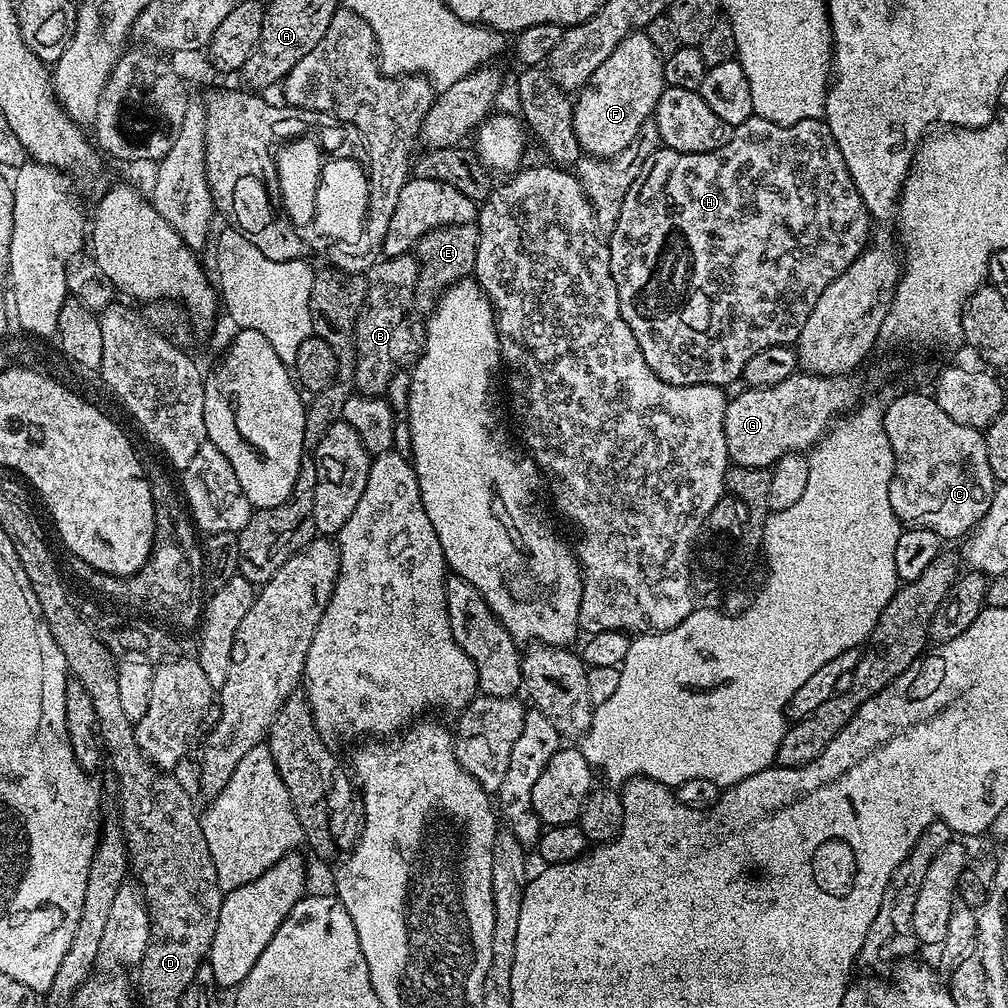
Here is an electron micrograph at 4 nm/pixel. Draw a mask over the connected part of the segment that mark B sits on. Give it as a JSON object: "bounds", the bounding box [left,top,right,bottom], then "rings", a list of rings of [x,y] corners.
{"bounds":[355,254,426,396],"rings":[[[412,254],[384,256],[366,273],[368,297],[356,320],[355,333],[355,391],[361,396],[384,396],[398,369],[416,363],[426,335],[425,321],[414,302],[419,273],[419,259]]]}

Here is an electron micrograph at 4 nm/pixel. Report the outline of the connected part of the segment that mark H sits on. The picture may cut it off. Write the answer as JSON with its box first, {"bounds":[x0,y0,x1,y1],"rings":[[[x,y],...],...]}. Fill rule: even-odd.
{"bounds":[606,114,873,386],"rings":[[[753,114],[746,122],[731,129],[728,141],[723,146],[709,152],[679,152],[673,148],[657,147],[652,156],[646,158],[642,174],[638,174],[634,186],[626,190],[622,214],[618,214],[618,222],[606,243],[610,254],[610,270],[618,286],[622,318],[634,334],[642,350],[642,358],[646,358],[646,366],[650,366],[650,370],[654,370],[662,382],[674,386],[724,386],[743,377],[746,362],[750,362],[758,350],[783,344],[795,345],[798,334],[802,334],[802,326],[806,326],[806,318],[810,318],[810,310],[814,310],[818,298],[822,298],[822,290],[826,290],[826,286],[830,286],[830,282],[834,282],[834,278],[845,272],[869,247],[868,235],[872,227],[873,218],[850,178],[850,170],[842,158],[842,150],[838,150],[838,142],[834,142],[823,119],[775,124]]]}

